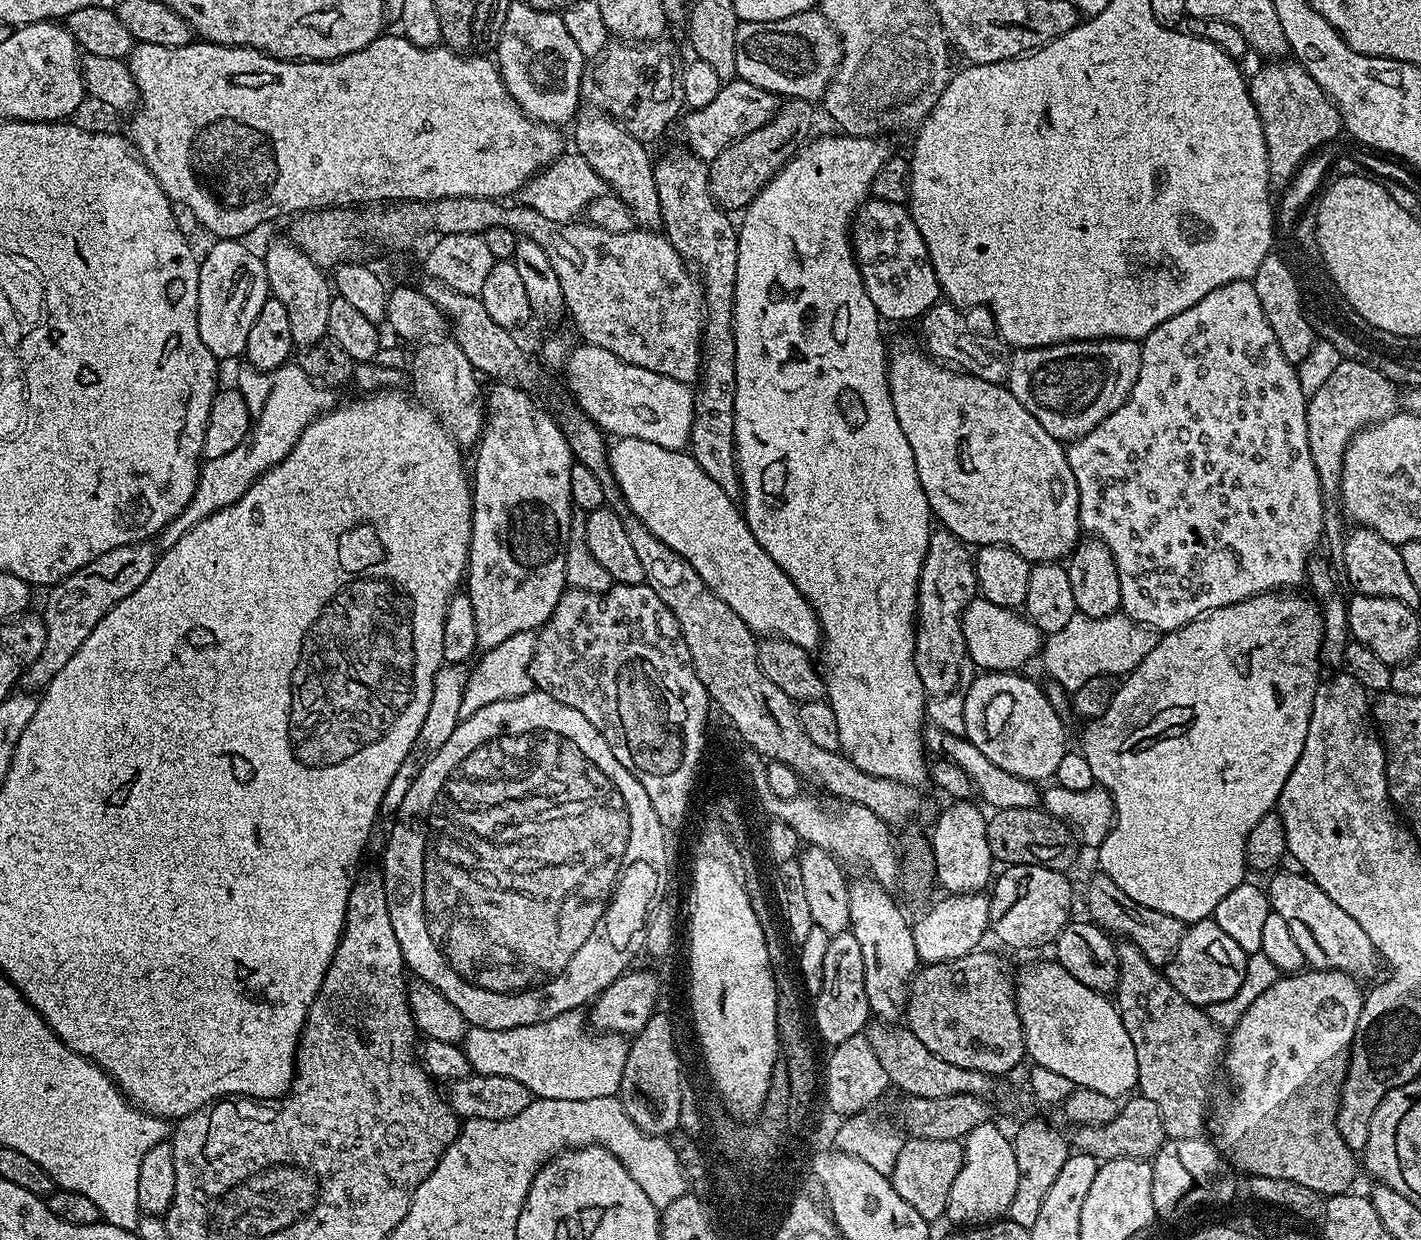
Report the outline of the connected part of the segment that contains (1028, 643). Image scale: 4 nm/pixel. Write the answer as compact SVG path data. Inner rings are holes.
M977 598L966 606L960 621L968 647L967 659L977 669L1019 673L1023 664L1041 655L1042 633L1033 626L1027 615L1019 611L994 606L994 602Z

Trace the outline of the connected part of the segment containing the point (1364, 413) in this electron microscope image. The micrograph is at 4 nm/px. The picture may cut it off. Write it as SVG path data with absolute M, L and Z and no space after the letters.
M1341 359L1329 380L1307 401L1306 428L1310 456L1318 473L1323 498L1323 537L1341 543L1345 528L1340 504L1342 466L1349 442L1356 433L1394 414L1399 397L1397 385L1377 369Z

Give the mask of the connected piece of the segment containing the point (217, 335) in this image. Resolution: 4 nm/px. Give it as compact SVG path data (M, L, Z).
M217 239L215 243L208 257L200 260L198 334L202 334L206 350L224 362L231 356L243 357L254 318L258 318L258 310L270 299L270 293L264 262L257 253L255 256L240 240Z

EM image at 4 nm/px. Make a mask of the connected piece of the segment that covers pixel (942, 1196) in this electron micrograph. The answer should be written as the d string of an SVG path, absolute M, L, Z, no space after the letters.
M908 1138L900 1145L896 1165L892 1167L890 1179L898 1198L909 1206L914 1206L918 1214L929 1222L935 1222L948 1211L950 1190L958 1170L962 1170L964 1145L960 1140L931 1140L930 1138Z

